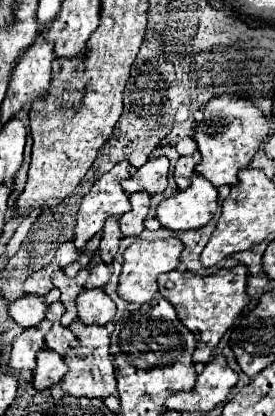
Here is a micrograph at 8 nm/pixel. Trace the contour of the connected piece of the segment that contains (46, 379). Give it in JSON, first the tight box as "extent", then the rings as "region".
{"extent":[33,349,69,389],"region":[[[43,349],[37,355],[37,367],[33,371],[33,385],[35,389],[47,389],[59,383],[67,371],[69,371],[67,363],[59,353],[51,349]]]}

